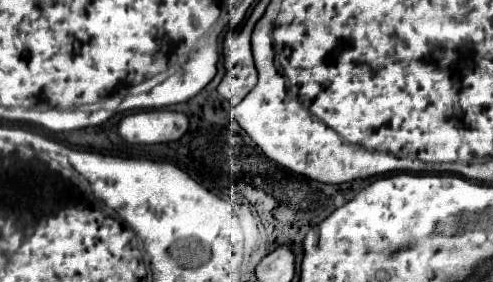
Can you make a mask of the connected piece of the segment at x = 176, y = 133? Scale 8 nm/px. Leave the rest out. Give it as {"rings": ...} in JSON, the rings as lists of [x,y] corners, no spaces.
{"rings":[[[137,111],[119,123],[119,135],[129,143],[153,145],[177,141],[185,135],[189,119],[177,111]]]}

